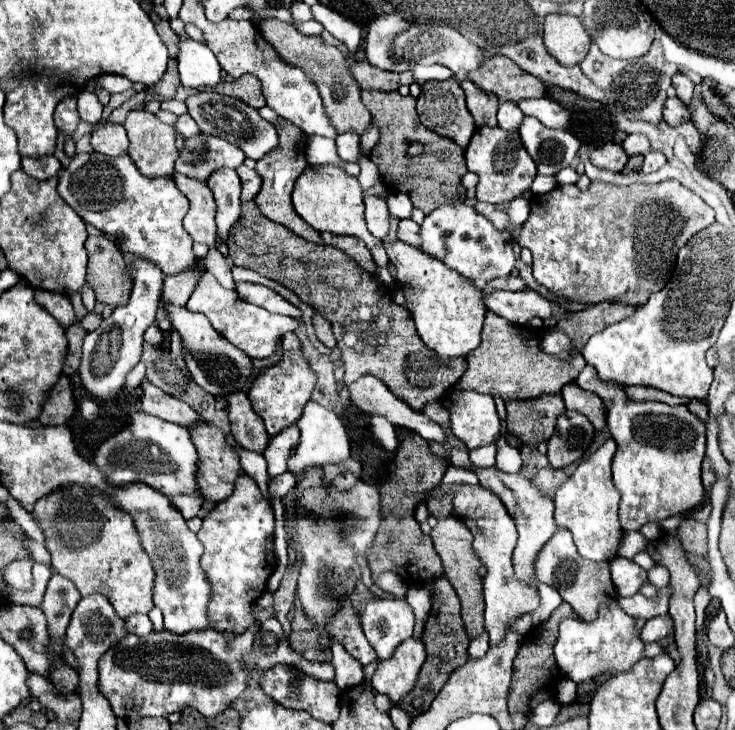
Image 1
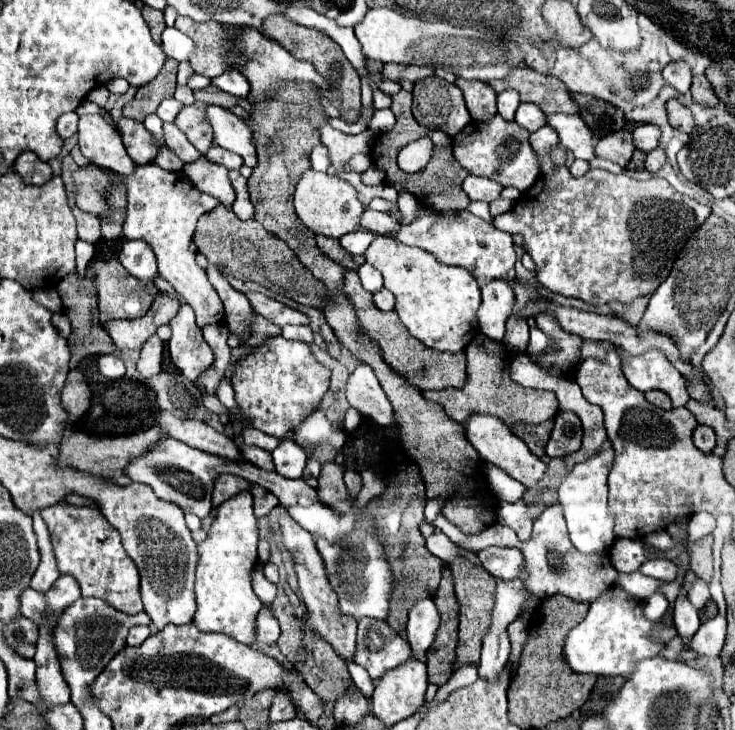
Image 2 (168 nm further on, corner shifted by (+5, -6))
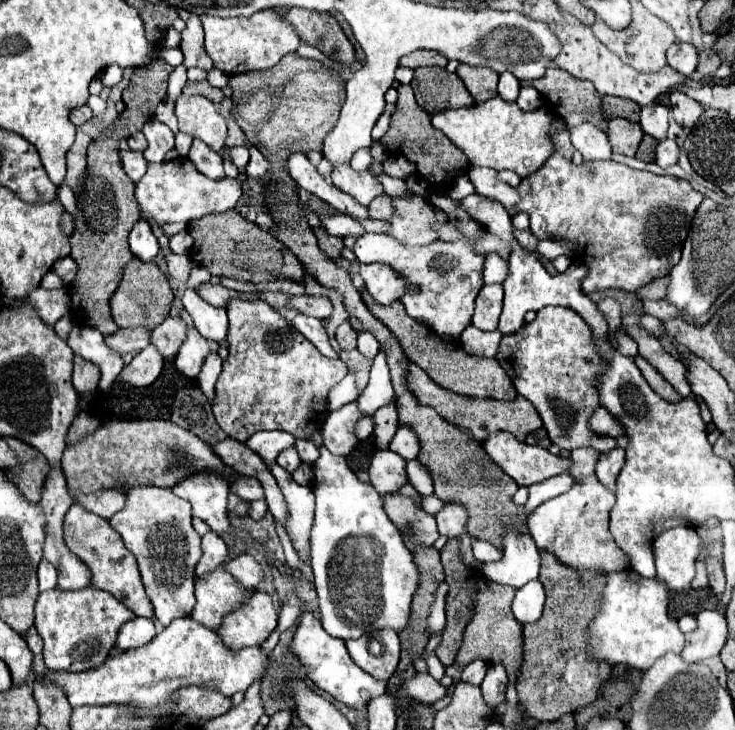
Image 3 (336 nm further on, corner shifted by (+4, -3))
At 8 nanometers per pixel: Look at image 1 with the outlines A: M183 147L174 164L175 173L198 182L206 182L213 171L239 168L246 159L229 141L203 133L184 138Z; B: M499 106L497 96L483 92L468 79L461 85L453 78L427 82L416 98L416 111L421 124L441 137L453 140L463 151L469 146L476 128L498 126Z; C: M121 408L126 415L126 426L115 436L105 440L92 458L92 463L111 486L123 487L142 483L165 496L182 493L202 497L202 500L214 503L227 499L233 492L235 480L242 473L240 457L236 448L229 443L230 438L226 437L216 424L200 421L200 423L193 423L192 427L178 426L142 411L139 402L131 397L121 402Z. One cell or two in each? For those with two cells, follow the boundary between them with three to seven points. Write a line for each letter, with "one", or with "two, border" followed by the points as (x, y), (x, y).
A: one
B: two, border (460, 85), (464, 94), (465, 105), (476, 127)
C: two, border (186, 427), (197, 455), (194, 478), (197, 492), (200, 496)

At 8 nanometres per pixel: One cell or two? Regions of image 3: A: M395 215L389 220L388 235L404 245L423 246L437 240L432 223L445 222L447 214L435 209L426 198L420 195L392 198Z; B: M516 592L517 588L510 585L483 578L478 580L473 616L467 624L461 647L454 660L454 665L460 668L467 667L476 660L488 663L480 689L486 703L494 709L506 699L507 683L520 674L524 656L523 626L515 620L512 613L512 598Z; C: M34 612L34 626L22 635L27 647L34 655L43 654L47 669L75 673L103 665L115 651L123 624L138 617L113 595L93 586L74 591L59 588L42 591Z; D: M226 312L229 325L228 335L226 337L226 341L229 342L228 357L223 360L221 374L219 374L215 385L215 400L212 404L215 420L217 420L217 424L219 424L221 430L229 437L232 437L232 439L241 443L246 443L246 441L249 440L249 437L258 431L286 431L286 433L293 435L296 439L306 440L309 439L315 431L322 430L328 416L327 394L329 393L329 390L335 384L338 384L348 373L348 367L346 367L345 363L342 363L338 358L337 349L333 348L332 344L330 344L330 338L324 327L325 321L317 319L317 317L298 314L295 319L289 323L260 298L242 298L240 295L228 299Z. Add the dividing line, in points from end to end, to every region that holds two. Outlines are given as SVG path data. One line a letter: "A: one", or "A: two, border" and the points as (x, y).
A: one
B: two, border (488, 664), (499, 662), (511, 677)
C: two, border (35, 626), (43, 644), (42, 652)
D: two, border (289, 325), (307, 338), (323, 354), (337, 358)

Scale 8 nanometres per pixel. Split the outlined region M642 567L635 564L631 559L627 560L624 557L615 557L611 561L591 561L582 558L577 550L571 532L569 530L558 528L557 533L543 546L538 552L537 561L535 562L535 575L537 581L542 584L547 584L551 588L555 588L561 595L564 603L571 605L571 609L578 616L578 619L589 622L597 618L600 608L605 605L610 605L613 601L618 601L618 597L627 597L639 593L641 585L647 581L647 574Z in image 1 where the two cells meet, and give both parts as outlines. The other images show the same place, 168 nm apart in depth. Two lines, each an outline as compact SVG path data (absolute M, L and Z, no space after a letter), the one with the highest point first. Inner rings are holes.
M558 528L553 538L538 552L535 575L539 583L555 588L564 603L571 605L578 619L585 622L595 620L603 606L618 601L618 592L611 577L610 561L591 561L582 558L571 532L563 528Z
M615 557L610 561L610 572L618 597L627 597L639 593L641 585L647 581L647 571L631 559Z

